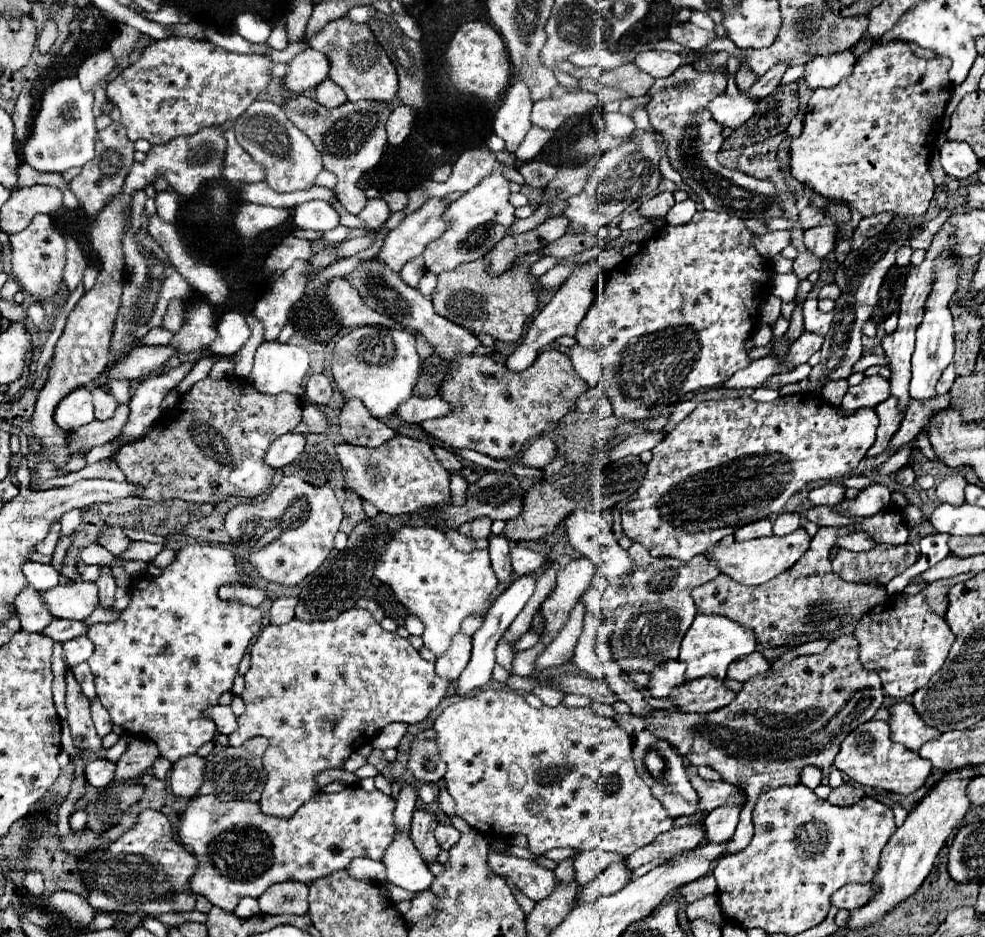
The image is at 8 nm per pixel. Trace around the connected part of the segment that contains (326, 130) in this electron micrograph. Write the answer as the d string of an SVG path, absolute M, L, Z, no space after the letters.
M298 95L294 99L288 99L288 103L284 103L284 109L290 121L298 129L302 129L316 145L316 149L322 153L324 169L338 177L336 197L340 199L340 203L350 213L359 213L366 205L367 197L364 191L357 187L358 179L360 173L364 173L380 161L382 151L386 147L384 125L394 107L382 101L346 101L336 109L326 109L320 103Z

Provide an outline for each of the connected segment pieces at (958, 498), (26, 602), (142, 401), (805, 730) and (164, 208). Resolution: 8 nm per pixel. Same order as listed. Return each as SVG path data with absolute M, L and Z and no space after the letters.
M950 475L936 487L936 495L942 503L960 507L966 503L966 499L964 499L964 487L966 485L968 485L968 481L962 475Z
M26 585L16 597L16 611L22 623L22 629L32 633L42 633L42 629L52 621L50 611L40 599L38 591L32 585Z
M182 363L168 373L150 375L140 381L136 393L130 399L130 419L120 435L132 437L132 441L146 437L146 433L150 433L150 429L162 415L162 399L180 385L180 381L192 371L192 367L194 363Z
M604 619L600 621L598 633L596 633L596 653L600 659L600 665L608 671L606 683L610 689L632 707L632 713L642 717L646 723L646 729L650 729L654 735L662 737L664 741L670 741L684 759L688 759L692 765L708 765L714 771L722 775L724 781L728 783L738 783L746 789L748 801L742 807L740 813L740 823L734 833L734 837L728 841L730 853L742 851L752 835L754 835L754 825L752 825L752 809L758 801L758 797L770 789L782 787L782 785L798 785L798 773L806 765L814 765L820 769L828 769L834 763L834 757L840 753L840 743L844 737L854 731L860 723L866 723L874 717L874 713L882 707L884 701L884 691L880 685L880 677L874 671L866 671L862 663L858 661L858 641L854 635L844 635L836 641L832 641L824 653L818 655L802 655L794 657L790 663L782 665L780 669L770 669L762 675L752 677L750 681L744 683L744 689L736 695L736 699L726 705L726 709L718 709L708 715L694 715L694 713L662 713L662 711L652 711L646 701L642 699L640 689L636 683L624 679L620 673L618 665L614 663L612 651L610 651L610 637L612 637L612 621Z
M166 189L166 191L158 191L156 193L156 211L168 223L174 223L174 219L176 219L178 197L180 195L174 189Z

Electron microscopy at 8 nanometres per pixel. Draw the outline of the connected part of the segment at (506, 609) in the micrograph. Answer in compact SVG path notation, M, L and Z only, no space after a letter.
M524 575L520 577L508 591L504 591L496 601L494 605L490 607L486 619L484 619L484 625L474 633L472 637L472 659L468 663L468 667L464 669L464 673L460 675L458 679L458 689L456 693L458 695L468 695L470 691L474 691L476 687L482 687L484 683L490 681L492 677L492 669L496 665L496 655L494 655L494 649L498 645L498 641L502 639L504 631L510 627L510 623L516 619L516 615L524 609L524 605L528 603L530 595L534 593L534 587L536 587L536 575Z

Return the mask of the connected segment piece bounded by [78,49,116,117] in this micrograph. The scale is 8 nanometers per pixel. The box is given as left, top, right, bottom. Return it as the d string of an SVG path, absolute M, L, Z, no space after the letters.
M102 49L94 55L88 55L78 69L78 79L80 79L82 87L94 89L94 93L96 93L96 101L94 101L94 115L96 117L102 115L102 105L106 101L104 77L108 75L108 71L114 69L114 65L116 65L116 57L108 49Z

